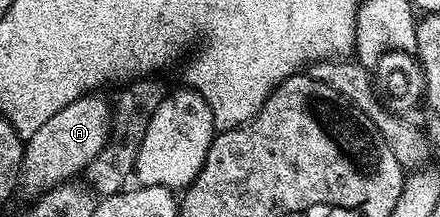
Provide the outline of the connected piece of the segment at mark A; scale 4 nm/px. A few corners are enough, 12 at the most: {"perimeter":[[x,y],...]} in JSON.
{"perimeter":[[109,100],[60,107],[25,138],[20,189],[77,178],[110,138]]}

